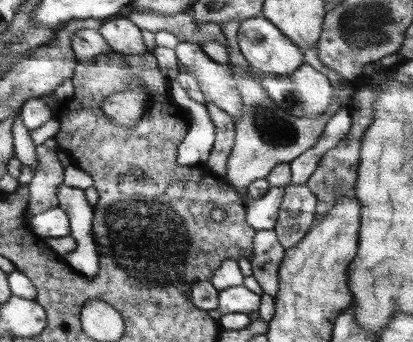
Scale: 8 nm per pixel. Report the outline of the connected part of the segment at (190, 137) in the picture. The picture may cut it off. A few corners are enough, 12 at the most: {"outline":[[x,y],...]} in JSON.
{"outline":[[176,81],[169,93],[191,114],[177,150],[177,165],[204,165],[216,127],[204,104],[187,96]]}

